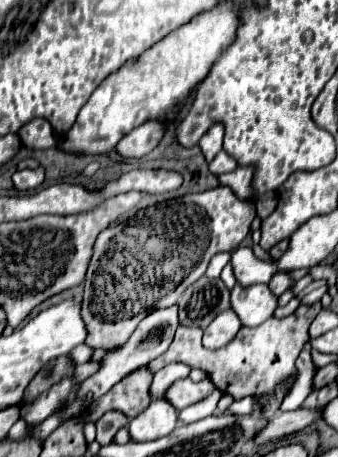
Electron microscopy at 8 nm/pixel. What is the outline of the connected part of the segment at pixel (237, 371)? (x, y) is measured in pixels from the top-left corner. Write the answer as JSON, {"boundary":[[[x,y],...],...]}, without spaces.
{"boundary":[[[320,302],[310,306],[300,304],[292,316],[286,316],[282,320],[270,318],[256,328],[244,326],[238,332],[238,336],[226,348],[220,348],[220,350],[206,350],[200,344],[200,332],[196,332],[196,328],[180,326],[176,330],[174,342],[170,344],[170,348],[162,356],[152,360],[146,368],[154,374],[170,362],[182,362],[190,368],[200,368],[202,372],[206,372],[220,392],[228,392],[234,398],[258,396],[258,392],[270,392],[270,388],[274,388],[274,384],[278,384],[282,376],[290,376],[290,372],[296,372],[294,360],[298,358],[302,346],[308,342],[310,338],[308,328],[320,310],[322,310]]]}

